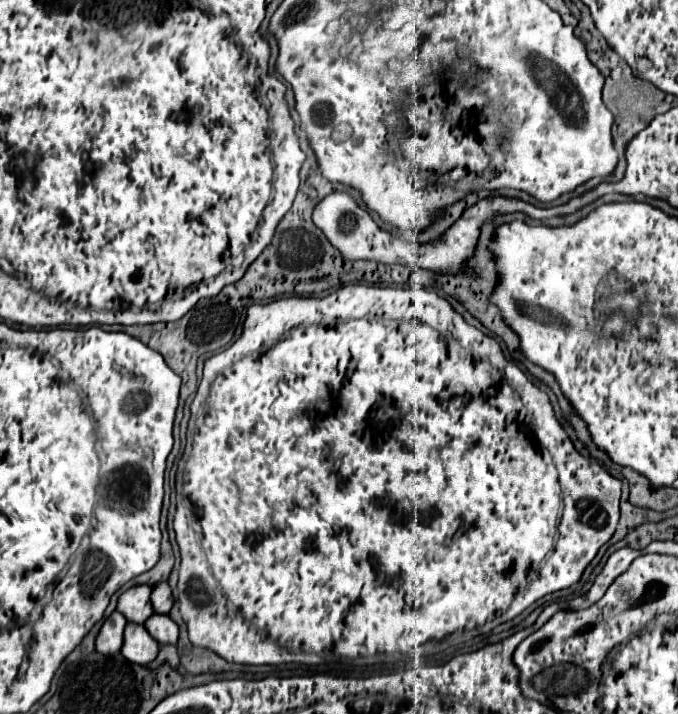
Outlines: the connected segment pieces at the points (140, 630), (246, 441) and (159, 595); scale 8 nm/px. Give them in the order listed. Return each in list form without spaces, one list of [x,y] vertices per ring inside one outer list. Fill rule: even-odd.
[[[127,624],[125,628],[125,644],[121,648],[121,654],[135,664],[147,666],[153,662],[159,654],[159,644],[149,636],[145,626],[141,624]]]
[[[357,282],[357,284],[353,284],[353,283],[351,283],[351,284],[345,284],[345,285],[344,285],[344,284],[343,284],[343,288],[339,288],[339,290],[337,290],[337,292],[335,292],[335,294],[329,294],[329,296],[325,296],[325,298],[321,298],[321,300],[319,300],[319,298],[283,298],[283,300],[275,300],[275,302],[271,302],[271,304],[265,304],[265,306],[251,306],[251,308],[249,308],[249,310],[247,310],[247,320],[245,320],[245,328],[243,328],[243,334],[241,334],[241,338],[239,338],[239,340],[237,340],[237,342],[235,342],[235,344],[233,344],[233,346],[231,346],[231,348],[227,348],[227,350],[223,350],[223,352],[219,352],[219,354],[215,354],[215,356],[213,356],[213,358],[209,358],[209,360],[207,360],[207,362],[205,362],[205,368],[203,368],[203,380],[201,380],[201,381],[200,381],[200,383],[199,383],[199,386],[198,386],[198,389],[197,389],[197,392],[196,392],[196,395],[195,395],[195,398],[194,398],[194,400],[193,400],[193,401],[192,401],[192,403],[191,403],[191,407],[190,407],[190,408],[191,408],[191,419],[190,419],[190,421],[189,421],[189,423],[188,423],[188,432],[187,432],[187,444],[186,444],[186,447],[185,447],[185,449],[184,449],[184,451],[183,451],[183,453],[182,453],[182,456],[181,456],[181,458],[180,458],[180,460],[179,460],[179,462],[178,462],[178,464],[177,464],[177,473],[176,473],[176,493],[177,493],[177,495],[178,495],[178,500],[177,500],[177,514],[175,514],[175,515],[174,515],[174,520],[173,520],[173,528],[174,528],[174,531],[175,531],[175,533],[176,533],[176,541],[177,541],[177,542],[179,542],[179,550],[180,550],[180,554],[181,554],[181,568],[179,568],[179,584],[177,584],[177,592],[179,592],[179,596],[177,596],[177,600],[179,600],[179,610],[181,610],[181,616],[183,616],[183,620],[185,620],[185,624],[187,624],[187,630],[189,630],[189,640],[191,640],[191,642],[193,642],[193,644],[195,644],[195,646],[201,646],[201,648],[207,648],[207,650],[213,650],[213,652],[215,652],[215,654],[219,654],[219,656],[221,656],[221,658],[225,658],[225,660],[227,660],[227,662],[237,662],[237,664],[287,664],[287,662],[299,662],[299,664],[323,664],[323,662],[327,662],[327,660],[337,660],[337,672],[338,672],[338,671],[340,671],[340,672],[346,672],[346,673],[347,673],[347,671],[348,671],[348,670],[354,670],[354,671],[355,671],[355,670],[361,670],[361,667],[369,667],[369,666],[375,666],[375,665],[389,665],[389,673],[384,673],[384,674],[393,674],[393,673],[395,673],[395,672],[401,672],[401,664],[402,664],[402,663],[403,663],[403,667],[404,667],[404,663],[407,663],[407,660],[409,660],[409,659],[410,659],[410,657],[411,657],[411,656],[410,656],[410,655],[412,655],[412,654],[413,654],[413,655],[415,655],[415,652],[416,652],[416,655],[417,655],[417,658],[418,658],[418,657],[419,657],[419,659],[420,659],[420,658],[421,658],[421,659],[426,659],[426,658],[427,658],[427,657],[428,657],[428,656],[431,656],[431,655],[435,655],[435,654],[437,654],[437,653],[439,653],[439,652],[442,652],[442,651],[443,651],[443,650],[445,650],[445,649],[447,649],[447,648],[449,648],[449,647],[452,647],[452,646],[461,646],[461,644],[465,644],[465,643],[466,643],[466,641],[469,641],[469,640],[471,640],[471,638],[475,638],[475,636],[479,636],[479,634],[485,634],[485,632],[489,632],[489,630],[493,630],[493,628],[495,628],[495,626],[499,626],[499,624],[503,624],[503,622],[507,622],[507,620],[511,620],[511,618],[515,618],[515,616],[519,616],[519,614],[521,614],[521,612],[523,612],[523,610],[525,610],[525,608],[529,608],[529,606],[531,606],[531,604],[533,604],[533,602],[537,602],[537,600],[539,600],[539,598],[543,598],[543,596],[547,596],[547,594],[551,594],[551,592],[557,592],[557,590],[563,590],[563,588],[569,588],[569,586],[573,586],[573,584],[575,584],[575,582],[577,582],[577,580],[579,580],[579,578],[581,578],[581,574],[583,574],[583,570],[585,570],[585,568],[587,568],[587,564],[589,564],[589,562],[591,562],[591,560],[593,560],[593,558],[595,558],[595,556],[597,556],[597,552],[599,552],[599,548],[601,548],[601,546],[603,546],[603,544],[605,544],[605,542],[607,542],[607,540],[609,540],[609,538],[611,538],[611,536],[613,536],[613,534],[615,534],[615,530],[617,530],[617,524],[619,524],[619,496],[621,496],[621,480],[617,480],[617,478],[615,478],[615,476],[611,476],[611,474],[609,474],[609,472],[607,472],[607,470],[605,470],[605,468],[601,468],[601,466],[599,466],[599,464],[597,464],[597,462],[595,462],[595,460],[593,460],[593,458],[585,458],[585,456],[581,456],[581,454],[579,454],[579,452],[577,452],[577,450],[575,450],[575,446],[573,446],[573,442],[571,442],[571,440],[569,440],[569,436],[567,436],[567,434],[565,434],[565,430],[563,430],[563,426],[561,426],[561,424],[559,424],[559,420],[557,420],[557,418],[555,418],[555,412],[553,412],[553,406],[551,406],[551,402],[549,402],[549,398],[547,398],[547,394],[543,394],[543,392],[541,392],[541,390],[539,390],[539,388],[537,388],[537,386],[535,386],[535,384],[531,384],[531,382],[529,382],[529,377],[528,377],[528,376],[526,376],[526,374],[525,374],[525,373],[524,373],[524,372],[523,372],[523,371],[522,371],[522,370],[521,370],[521,368],[519,368],[519,367],[518,367],[518,365],[517,365],[517,364],[516,364],[516,363],[515,363],[515,362],[514,362],[514,361],[512,361],[512,360],[507,360],[507,358],[505,358],[505,356],[503,356],[503,350],[501,350],[501,346],[499,346],[499,342],[497,342],[497,340],[495,340],[495,338],[493,338],[493,336],[487,336],[487,334],[483,334],[483,332],[481,332],[481,330],[477,330],[477,328],[473,328],[473,326],[469,326],[469,324],[467,324],[467,322],[465,322],[465,320],[463,320],[463,316],[461,316],[461,314],[457,314],[457,312],[455,312],[455,310],[453,310],[453,308],[451,308],[451,304],[449,304],[449,302],[447,302],[447,300],[445,300],[445,298],[441,298],[441,296],[437,296],[437,294],[435,294],[435,292],[429,292],[429,290],[425,290],[425,288],[417,288],[417,290],[411,290],[411,288],[407,288],[407,286],[405,286],[405,287],[403,287],[403,283],[401,283],[401,284],[399,284],[399,283],[397,283],[397,284],[389,284],[389,282],[387,282],[387,284],[385,284],[385,282],[375,282],[375,284],[371,284],[371,282],[369,282],[369,284],[367,284],[367,282]],[[198,399],[200,399],[200,400],[203,400],[203,404],[197,404],[197,402],[196,402],[196,400],[198,400]]]
[[[161,582],[161,584],[153,586],[151,604],[153,604],[153,610],[157,614],[169,614],[171,612],[171,608],[173,608],[173,594],[171,594],[171,588],[169,588],[167,582]]]

